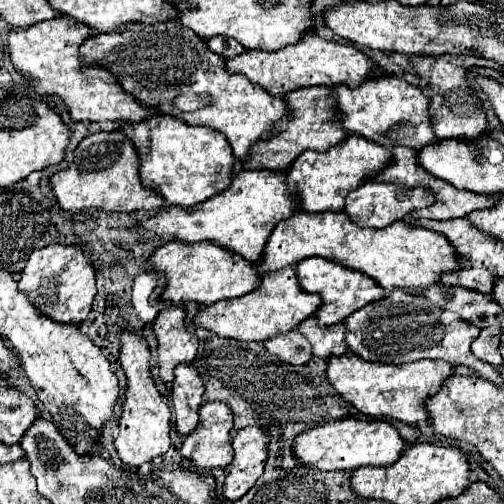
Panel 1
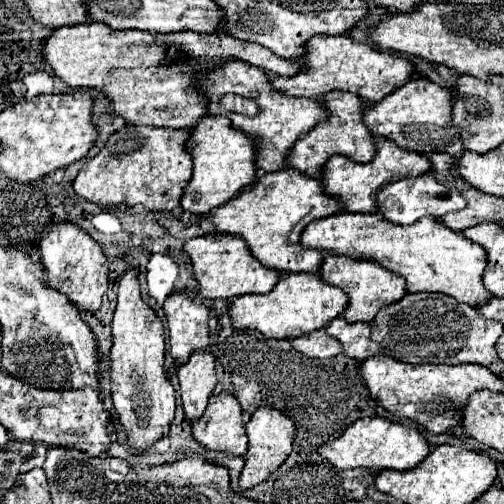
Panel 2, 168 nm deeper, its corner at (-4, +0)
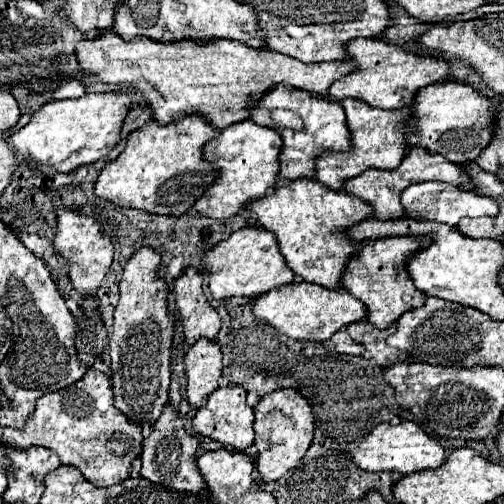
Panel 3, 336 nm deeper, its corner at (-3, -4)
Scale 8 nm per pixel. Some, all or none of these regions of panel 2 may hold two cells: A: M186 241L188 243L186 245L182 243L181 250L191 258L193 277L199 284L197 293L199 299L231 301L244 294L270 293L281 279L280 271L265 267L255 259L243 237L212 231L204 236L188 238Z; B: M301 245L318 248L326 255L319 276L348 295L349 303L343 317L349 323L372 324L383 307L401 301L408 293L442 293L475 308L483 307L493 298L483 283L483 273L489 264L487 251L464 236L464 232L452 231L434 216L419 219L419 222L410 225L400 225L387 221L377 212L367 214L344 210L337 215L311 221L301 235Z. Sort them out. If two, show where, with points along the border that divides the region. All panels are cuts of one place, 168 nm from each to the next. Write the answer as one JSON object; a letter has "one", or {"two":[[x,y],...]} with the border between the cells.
{"A":"one","B":{"two":[[326,255],[335,253],[353,258],[372,258],[399,274],[404,279],[408,292]]}}

